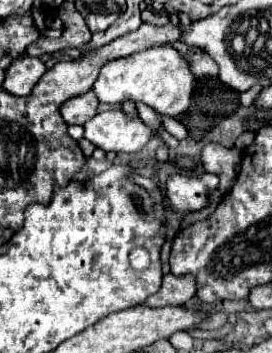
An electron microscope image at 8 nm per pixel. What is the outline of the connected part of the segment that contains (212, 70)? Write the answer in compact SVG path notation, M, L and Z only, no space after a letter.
M176 41L174 47L188 59L192 73L196 73L198 77L218 77L218 65L210 55L206 55L206 51L202 51L200 47L188 47L182 41Z

